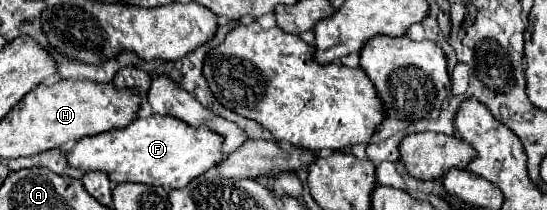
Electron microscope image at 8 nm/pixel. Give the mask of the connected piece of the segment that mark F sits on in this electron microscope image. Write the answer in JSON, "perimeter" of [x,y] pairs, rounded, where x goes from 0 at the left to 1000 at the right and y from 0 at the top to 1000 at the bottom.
{"perimeter":[[[272,548],[265,567],[250,557],[243,567],[232,605],[225,614],[203,614],[170,652],[152,652],[144,662],[133,710],[122,729],[122,776],[137,805],[148,814],[188,814],[199,833],[203,871],[218,881],[218,871],[265,871],[265,881],[298,881],[298,890],[338,890],[349,852],[371,833],[378,805],[393,795],[404,757],[408,757],[408,719],[404,719],[404,681],[408,662],[382,624],[378,605],[349,605],[331,567],[320,557],[298,557],[298,548]]]}

